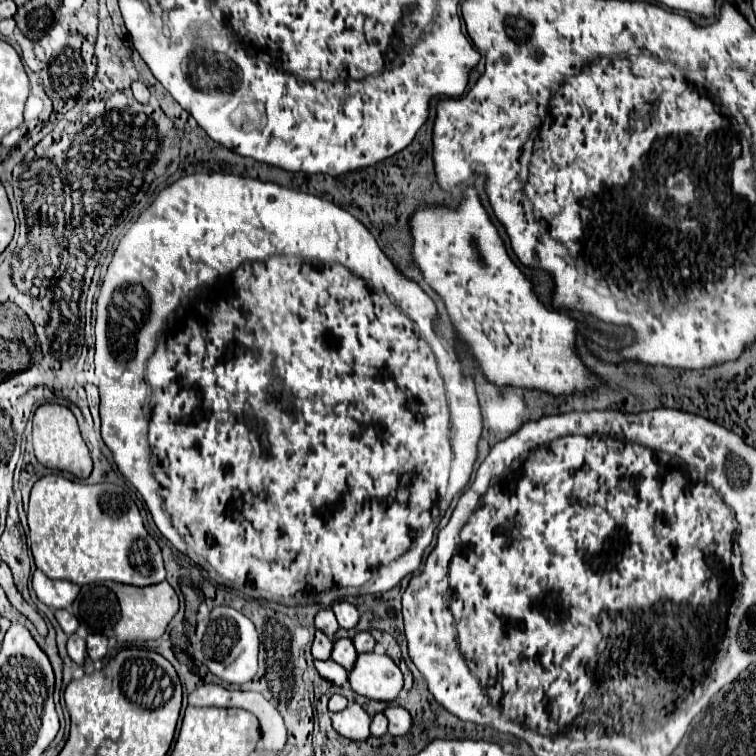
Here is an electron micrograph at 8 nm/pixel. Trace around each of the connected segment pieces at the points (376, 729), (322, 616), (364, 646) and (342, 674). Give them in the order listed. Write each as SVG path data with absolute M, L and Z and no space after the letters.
M376 713L376 715L372 717L372 725L370 725L372 735L374 735L374 737L382 737L382 735L386 733L386 729L388 729L388 721L386 721L386 717L384 717L382 713Z
M320 609L316 613L316 629L322 629L328 637L334 637L334 633L338 631L338 623L332 609Z
M360 631L360 633L356 633L356 635L354 635L354 639L352 639L352 643L354 643L354 647L356 647L356 651L358 651L358 653L372 651L372 649L374 649L374 645L376 645L374 637L372 637L368 631Z
M314 659L314 665L320 673L320 677L324 677L326 681L334 683L334 685L344 685L348 681L348 671L344 671L336 661L332 659L326 659L326 661L320 661L320 659Z

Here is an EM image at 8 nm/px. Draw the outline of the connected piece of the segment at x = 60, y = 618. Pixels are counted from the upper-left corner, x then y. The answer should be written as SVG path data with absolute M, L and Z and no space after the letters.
M66 609L56 611L54 617L56 617L56 621L60 623L60 627L62 627L62 631L64 631L66 635L72 635L72 633L78 629L78 619L76 619L72 613L68 613Z

